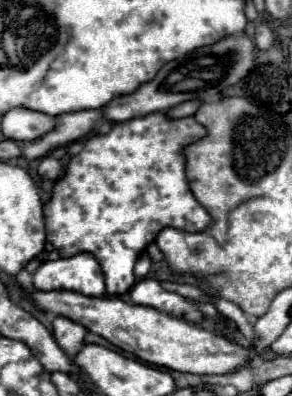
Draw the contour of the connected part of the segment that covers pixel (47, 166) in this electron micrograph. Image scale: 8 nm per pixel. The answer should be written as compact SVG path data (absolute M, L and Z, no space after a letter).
M44 156L40 160L40 164L38 164L38 174L44 176L44 178L48 178L48 180L56 180L60 176L60 172L62 172L62 166L52 156Z

